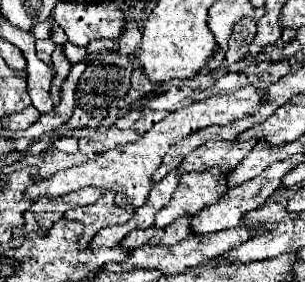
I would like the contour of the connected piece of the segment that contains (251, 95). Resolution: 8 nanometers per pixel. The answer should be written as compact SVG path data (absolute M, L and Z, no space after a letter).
M247 85L247 87L241 87L239 91L235 91L233 95L213 95L205 101L183 107L183 109L167 115L163 121L159 121L153 129L149 129L135 143L115 147L115 149L99 155L95 161L59 171L51 179L33 183L31 187L27 187L25 195L31 197L33 201L39 197L57 199L57 197L63 197L67 193L79 191L83 187L101 187L101 189L113 189L115 191L115 205L123 207L127 213L135 213L135 209L139 209L147 201L147 193L151 191L151 185L153 185L151 175L161 165L161 159L169 147L173 147L183 137L191 135L193 131L199 131L199 129L211 127L211 125L227 125L227 123L233 123L235 119L241 119L241 117L253 113L255 109L261 107L261 103L259 103L261 99L263 97L257 93L257 89L253 85Z

